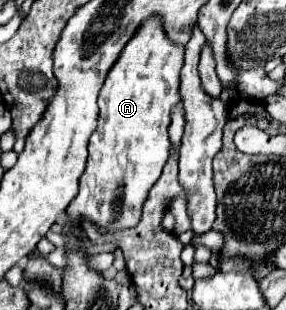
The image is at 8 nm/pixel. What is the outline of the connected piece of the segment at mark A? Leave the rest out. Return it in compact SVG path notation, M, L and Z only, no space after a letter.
M144 19L140 31L124 45L120 59L108 71L108 79L98 95L98 127L90 137L88 145L88 161L86 169L80 177L80 189L76 199L68 205L66 213L74 221L82 221L82 217L90 217L96 225L108 229L124 229L134 227L142 213L142 203L150 191L150 187L158 181L162 167L170 153L170 111L176 103L180 103L180 69L184 63L184 47L172 43L168 35L164 35L164 27L160 27L160 19Z

